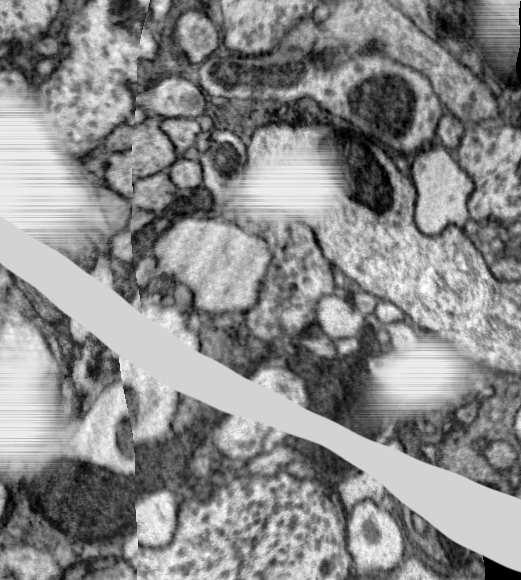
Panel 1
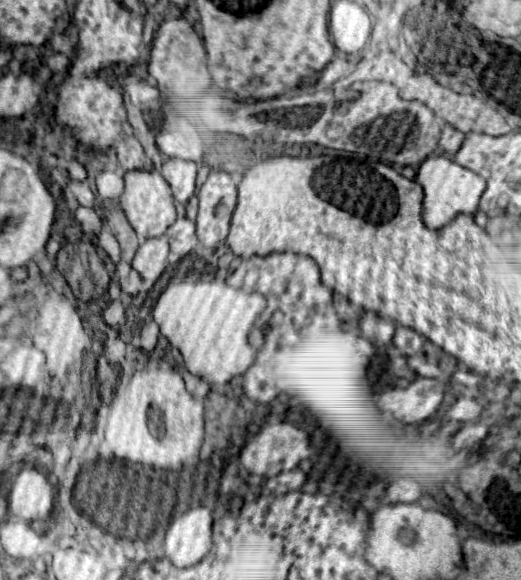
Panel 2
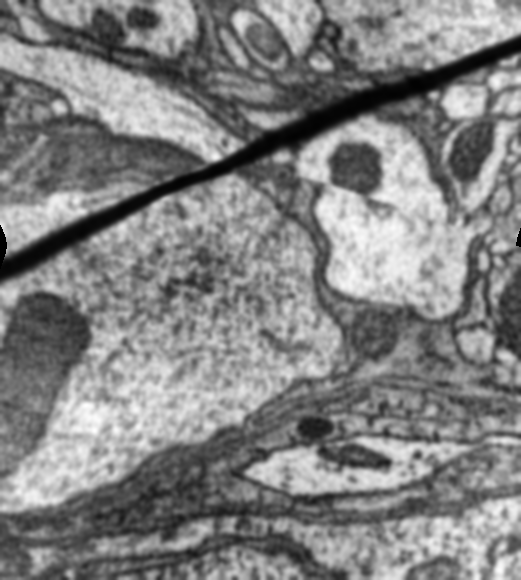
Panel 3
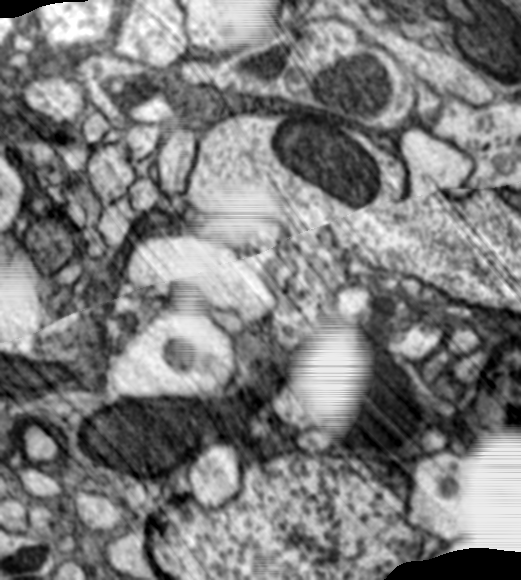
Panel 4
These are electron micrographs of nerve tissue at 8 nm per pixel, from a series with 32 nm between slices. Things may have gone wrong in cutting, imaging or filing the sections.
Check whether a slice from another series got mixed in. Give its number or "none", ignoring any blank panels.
3

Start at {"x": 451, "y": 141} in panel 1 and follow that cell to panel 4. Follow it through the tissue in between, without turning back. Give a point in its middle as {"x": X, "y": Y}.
{"x": 428, "y": 100}

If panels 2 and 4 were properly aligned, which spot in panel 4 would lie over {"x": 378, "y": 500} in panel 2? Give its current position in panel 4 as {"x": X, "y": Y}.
{"x": 412, "y": 455}

